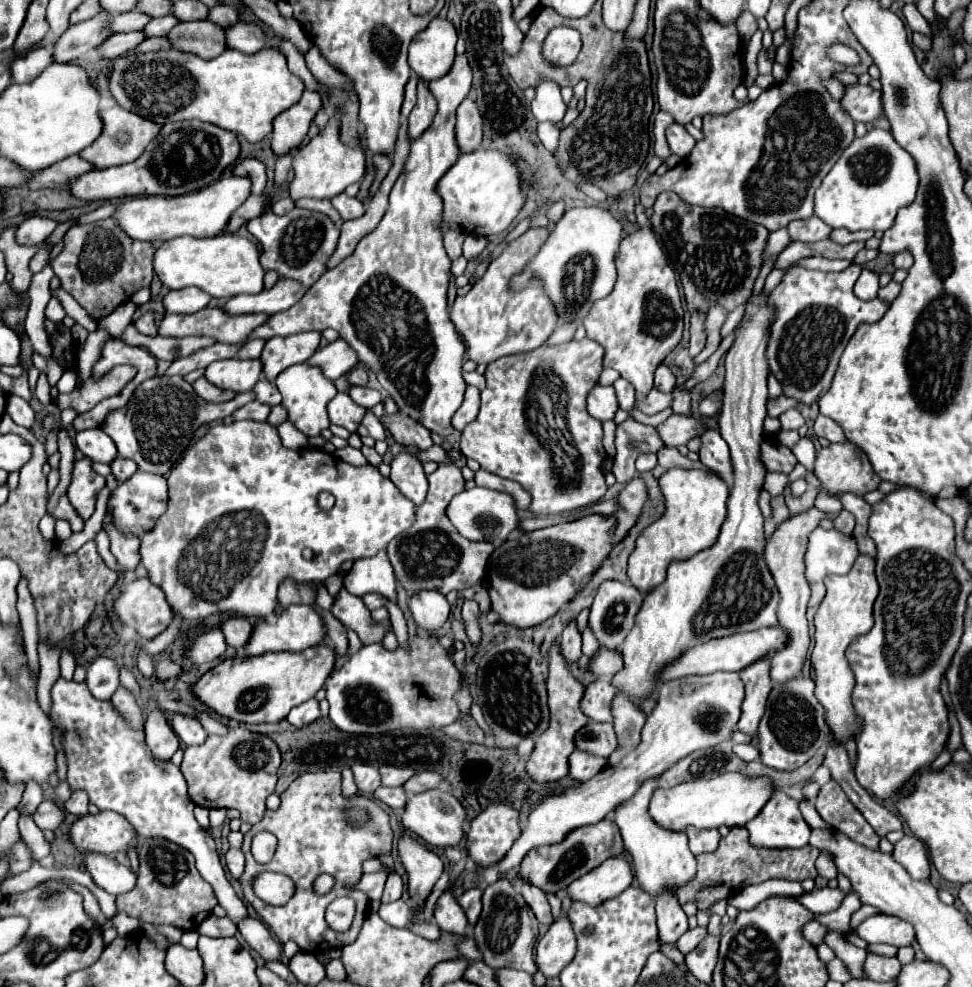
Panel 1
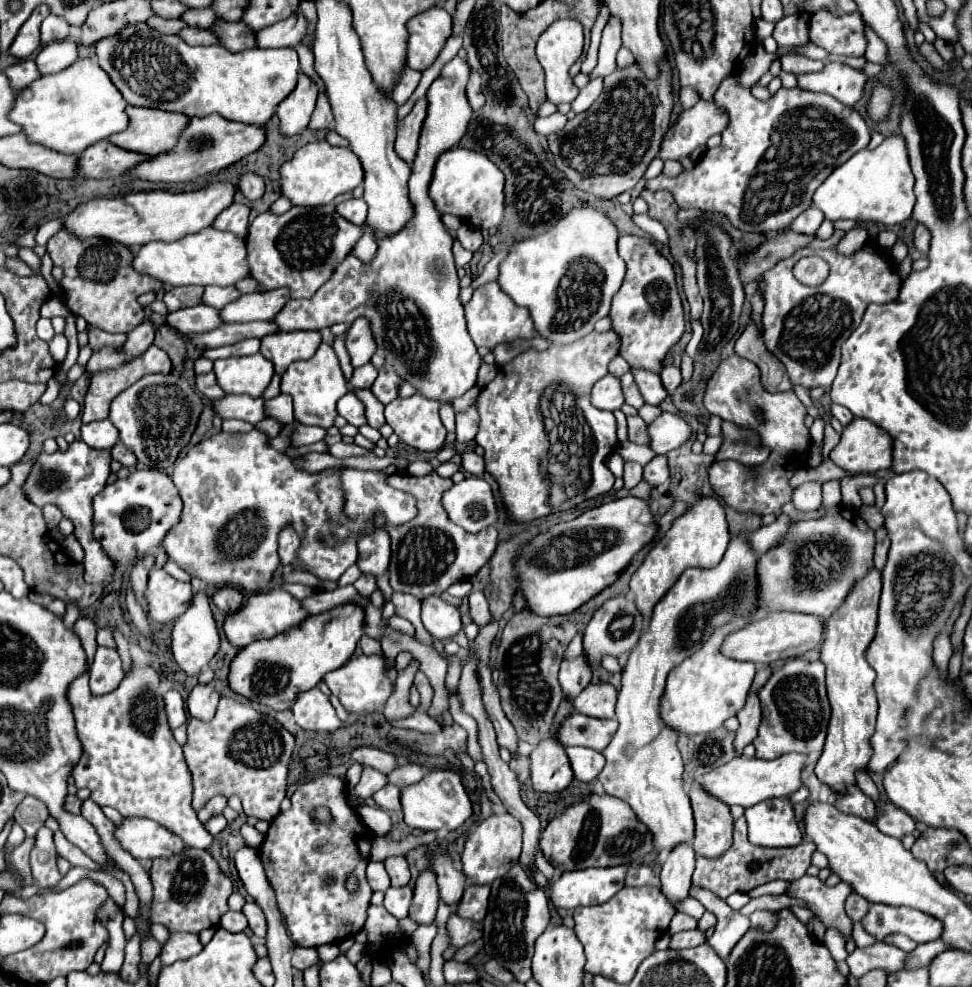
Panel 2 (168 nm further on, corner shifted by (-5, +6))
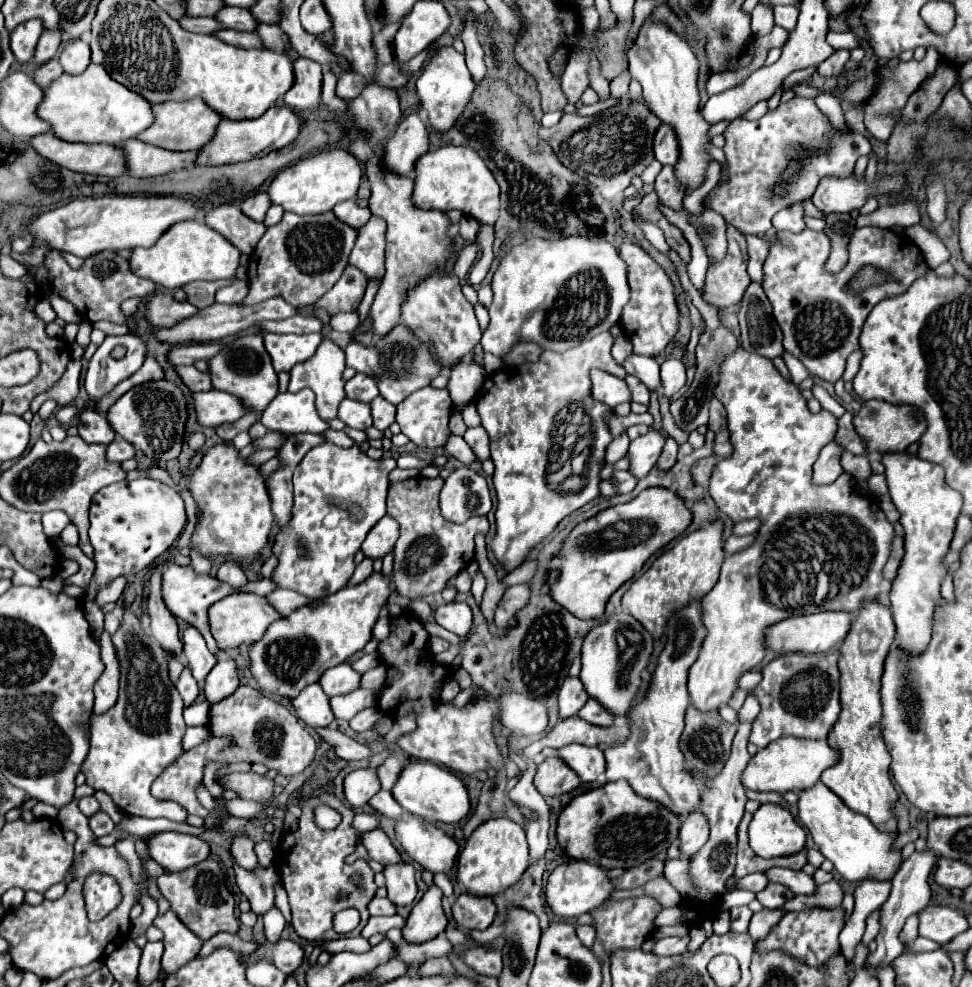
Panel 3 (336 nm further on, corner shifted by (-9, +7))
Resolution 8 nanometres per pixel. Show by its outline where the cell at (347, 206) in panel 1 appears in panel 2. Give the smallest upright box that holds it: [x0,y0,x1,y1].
[337,199,367,225]

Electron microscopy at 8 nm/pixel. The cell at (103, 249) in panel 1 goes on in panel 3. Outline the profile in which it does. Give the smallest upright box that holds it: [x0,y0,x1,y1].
[45,252,155,324]

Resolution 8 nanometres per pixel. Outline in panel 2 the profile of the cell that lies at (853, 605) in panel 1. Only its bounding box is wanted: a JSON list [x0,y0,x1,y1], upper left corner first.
[815,567,881,791]

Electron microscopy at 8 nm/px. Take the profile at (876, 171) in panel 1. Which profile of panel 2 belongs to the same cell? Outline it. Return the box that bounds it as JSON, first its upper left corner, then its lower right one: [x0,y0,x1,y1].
[813,135,915,225]

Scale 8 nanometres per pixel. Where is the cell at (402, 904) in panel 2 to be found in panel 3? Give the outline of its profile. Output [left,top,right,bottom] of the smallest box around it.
[383,862,417,906]

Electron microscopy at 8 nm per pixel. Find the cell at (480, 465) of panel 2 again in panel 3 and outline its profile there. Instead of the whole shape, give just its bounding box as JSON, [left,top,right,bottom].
[443,434,477,464]

